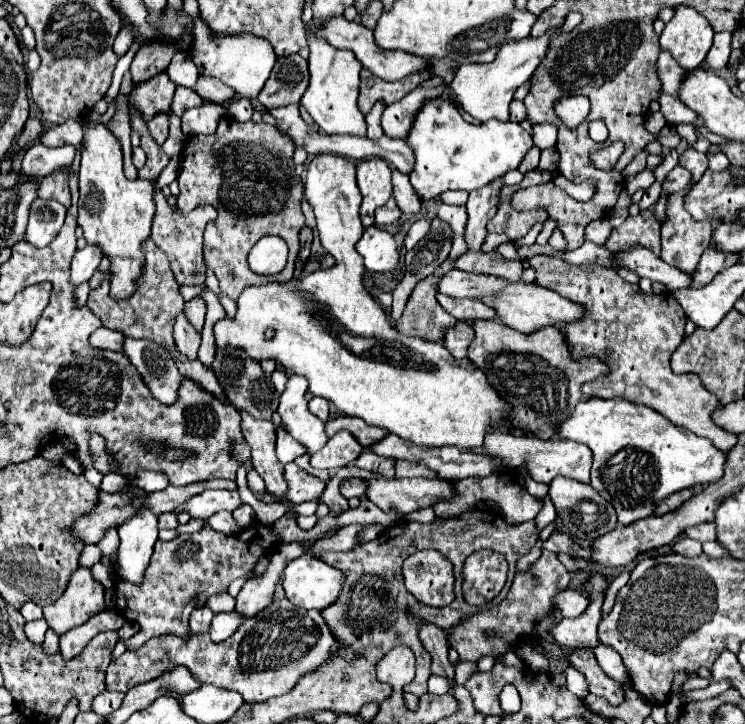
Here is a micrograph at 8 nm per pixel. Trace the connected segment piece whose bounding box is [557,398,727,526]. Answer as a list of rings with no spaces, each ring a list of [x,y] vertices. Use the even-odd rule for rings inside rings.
[[[593,398],[587,402],[581,402],[575,412],[557,428],[557,436],[573,442],[583,442],[593,452],[593,468],[591,468],[591,486],[609,502],[613,504],[619,524],[629,526],[637,520],[655,516],[657,502],[665,500],[667,496],[697,486],[697,484],[715,484],[723,478],[727,454],[721,452],[711,444],[711,440],[705,440],[701,436],[695,436],[693,432],[671,424],[665,416],[661,416],[657,410],[625,400],[603,400]]]

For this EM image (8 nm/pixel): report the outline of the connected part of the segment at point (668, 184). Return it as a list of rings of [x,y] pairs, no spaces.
[[[677,164],[677,166],[669,172],[669,176],[665,178],[665,182],[663,182],[663,192],[679,192],[679,190],[687,188],[691,182],[693,182],[691,172],[683,170],[683,166]]]

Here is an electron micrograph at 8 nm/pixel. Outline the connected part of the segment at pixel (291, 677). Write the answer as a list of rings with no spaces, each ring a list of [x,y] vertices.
[[[277,596],[273,604],[255,614],[251,620],[243,620],[239,630],[219,644],[213,642],[209,634],[191,634],[189,640],[179,640],[179,636],[165,634],[147,640],[137,650],[125,650],[123,656],[109,664],[105,682],[107,690],[129,692],[129,688],[157,678],[167,668],[183,664],[203,684],[235,690],[245,702],[265,702],[269,698],[287,694],[305,674],[319,670],[333,658],[343,658],[345,662],[353,664],[355,652],[347,650],[331,632],[321,612],[297,608],[285,596]]]

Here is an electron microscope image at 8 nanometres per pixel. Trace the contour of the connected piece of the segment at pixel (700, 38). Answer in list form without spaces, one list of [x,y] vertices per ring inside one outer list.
[[[689,6],[675,10],[673,20],[661,32],[661,50],[669,52],[685,70],[695,70],[713,46],[713,28]]]

